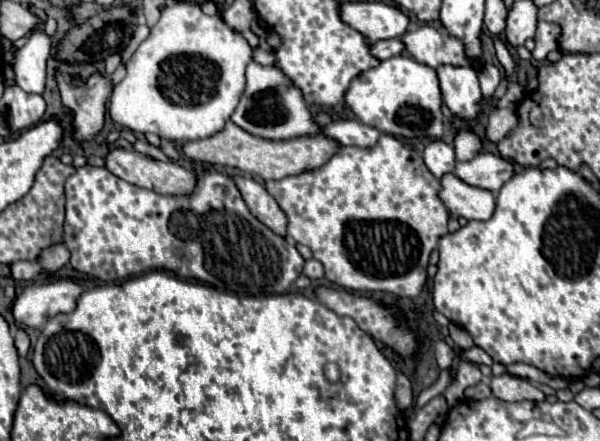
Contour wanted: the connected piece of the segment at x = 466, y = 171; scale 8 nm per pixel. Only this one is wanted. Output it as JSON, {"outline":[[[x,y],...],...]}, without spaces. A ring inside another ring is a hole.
{"outline":[[[484,152],[470,162],[456,162],[454,174],[470,186],[498,192],[514,176],[514,164],[498,154]]]}

